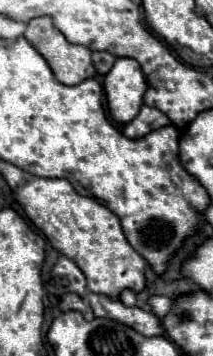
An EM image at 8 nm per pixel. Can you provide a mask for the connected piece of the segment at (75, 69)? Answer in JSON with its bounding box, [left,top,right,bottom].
[25,17,95,85]

